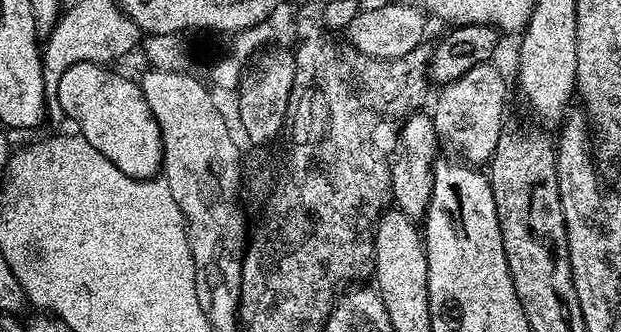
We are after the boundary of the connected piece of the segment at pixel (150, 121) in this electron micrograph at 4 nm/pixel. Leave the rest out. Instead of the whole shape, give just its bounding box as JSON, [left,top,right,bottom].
[55,62,164,180]

